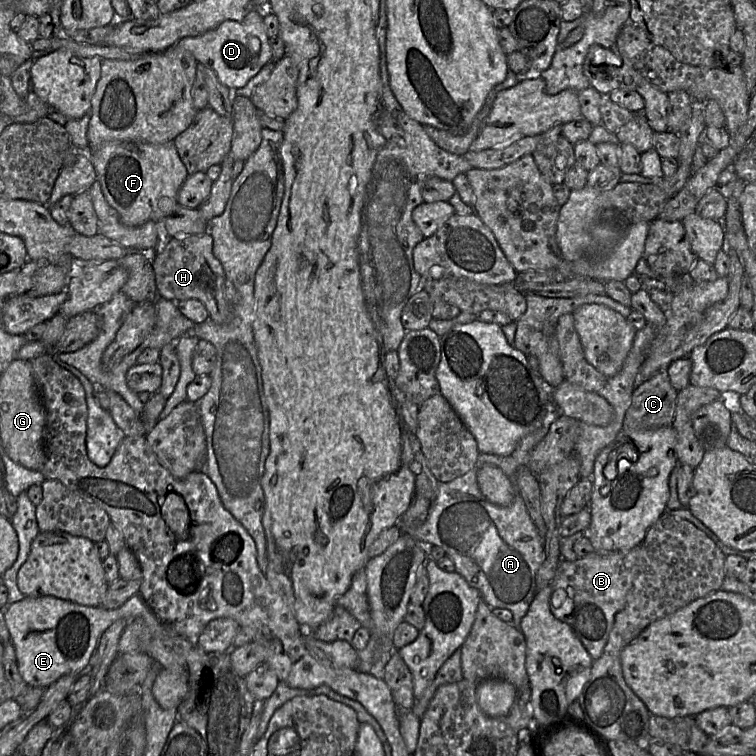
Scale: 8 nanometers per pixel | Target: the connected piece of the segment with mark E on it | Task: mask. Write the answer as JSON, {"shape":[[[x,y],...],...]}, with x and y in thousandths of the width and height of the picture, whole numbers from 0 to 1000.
{"shape":[[[184,784],[153,806],[110,802],[71,788],[33,788],[4,806],[25,890],[37,907],[56,910],[62,910],[83,893],[112,890],[132,841],[152,821],[172,821],[201,810]]]}

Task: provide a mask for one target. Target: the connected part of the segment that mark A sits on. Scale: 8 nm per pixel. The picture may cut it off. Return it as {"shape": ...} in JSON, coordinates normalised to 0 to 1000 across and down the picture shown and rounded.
{"shape":[[[731,530],[722,536],[722,549],[717,563],[706,573],[693,578],[681,597],[673,603],[635,599],[630,616],[611,631],[590,639],[581,638],[579,652],[570,665],[566,684],[560,693],[545,701],[537,701],[541,706],[561,721],[577,721],[587,726],[602,746],[602,757],[608,759],[618,771],[631,779],[638,792],[653,804],[668,804],[679,812],[679,827],[689,835],[688,824],[697,811],[709,786],[709,759],[721,741],[720,713],[713,708],[704,689],[689,655],[684,651],[679,664],[673,669],[660,669],[647,664],[636,652],[631,624],[640,615],[652,615],[661,619],[681,642],[683,627],[689,616],[698,616],[705,593],[722,577],[729,561],[741,550],[741,544]]]}

